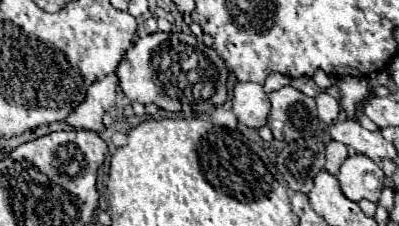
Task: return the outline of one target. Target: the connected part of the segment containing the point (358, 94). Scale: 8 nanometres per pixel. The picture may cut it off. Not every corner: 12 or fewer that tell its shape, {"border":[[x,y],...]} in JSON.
{"border":[[339,77],[341,107],[347,119],[369,95],[365,77]]}

